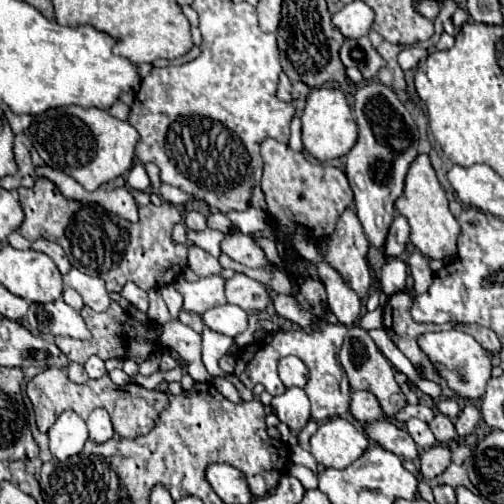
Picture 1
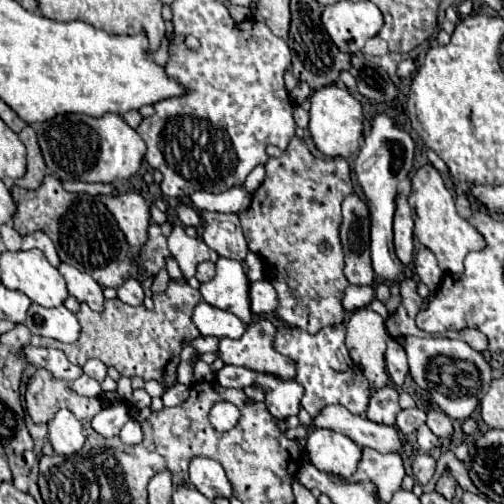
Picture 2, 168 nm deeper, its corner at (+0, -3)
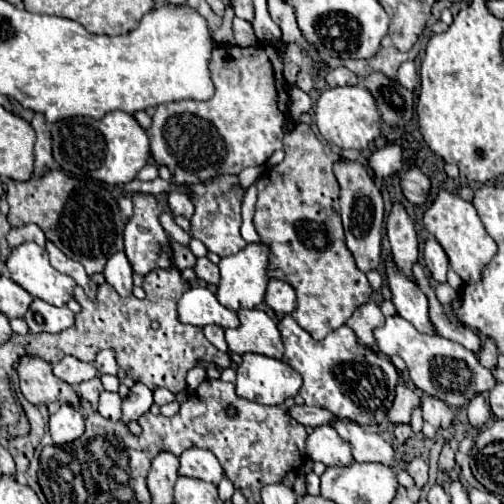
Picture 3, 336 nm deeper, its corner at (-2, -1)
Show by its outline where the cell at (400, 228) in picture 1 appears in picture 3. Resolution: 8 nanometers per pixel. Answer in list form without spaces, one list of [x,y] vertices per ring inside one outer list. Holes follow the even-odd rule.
[[[393,205],[391,215],[387,219],[387,237],[389,237],[389,245],[391,245],[391,253],[393,253],[393,261],[395,267],[413,283],[417,283],[417,279],[411,273],[411,267],[417,261],[417,233],[415,227],[407,215],[407,211],[403,209],[403,205]]]

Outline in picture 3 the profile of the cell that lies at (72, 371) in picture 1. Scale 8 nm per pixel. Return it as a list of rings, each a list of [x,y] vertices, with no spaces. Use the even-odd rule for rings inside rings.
[[[99,379],[83,381],[83,383],[79,385],[79,395],[81,395],[81,399],[89,401],[91,405],[97,405],[97,401],[99,401],[99,395],[101,395],[101,393],[103,393],[103,385],[101,385],[101,381],[99,381]]]

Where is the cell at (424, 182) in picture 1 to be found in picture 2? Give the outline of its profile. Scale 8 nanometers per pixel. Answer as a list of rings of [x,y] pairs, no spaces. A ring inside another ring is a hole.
[[[423,165],[415,171],[411,179],[411,193],[407,199],[411,209],[415,209],[415,237],[419,239],[419,243],[425,245],[437,257],[437,263],[443,271],[461,273],[465,255],[469,251],[483,249],[485,239],[475,227],[469,225],[467,219],[457,215],[453,197],[433,165]]]

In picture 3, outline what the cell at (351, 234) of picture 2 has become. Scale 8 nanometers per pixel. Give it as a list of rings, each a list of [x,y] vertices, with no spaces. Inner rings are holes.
[[[341,159],[335,163],[333,173],[337,177],[337,183],[341,187],[339,191],[339,203],[341,203],[341,219],[345,227],[345,239],[347,247],[353,253],[357,267],[367,273],[371,269],[377,269],[381,263],[381,237],[383,237],[383,197],[379,187],[375,185],[373,177],[369,175],[369,169],[359,161]]]

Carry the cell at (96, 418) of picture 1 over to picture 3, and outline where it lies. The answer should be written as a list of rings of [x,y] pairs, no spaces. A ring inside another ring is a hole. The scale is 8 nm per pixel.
[[[135,383],[131,387],[129,397],[123,401],[123,423],[129,423],[131,419],[139,419],[149,411],[153,405],[153,391],[145,387],[143,383]]]

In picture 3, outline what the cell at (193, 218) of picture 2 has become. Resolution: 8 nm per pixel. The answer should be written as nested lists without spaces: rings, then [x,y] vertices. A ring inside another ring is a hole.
[[[171,191],[169,193],[169,209],[173,215],[183,215],[187,219],[191,219],[193,215],[193,205],[191,205],[191,199],[187,193],[183,191]]]

